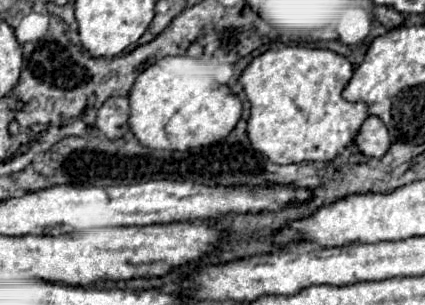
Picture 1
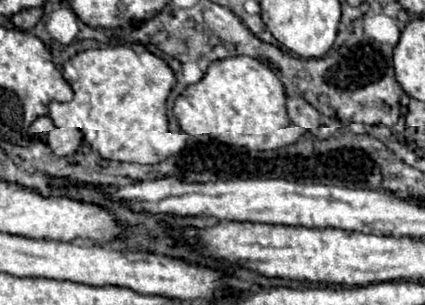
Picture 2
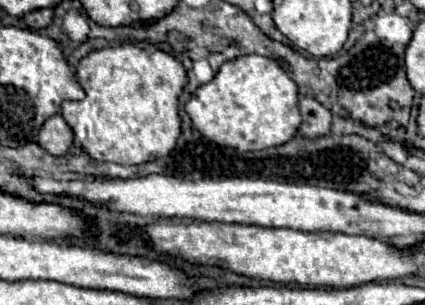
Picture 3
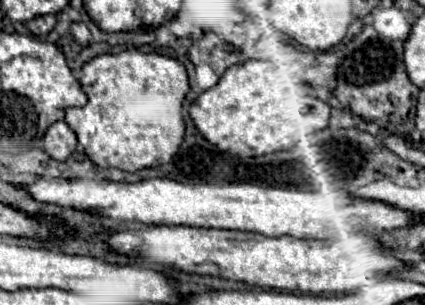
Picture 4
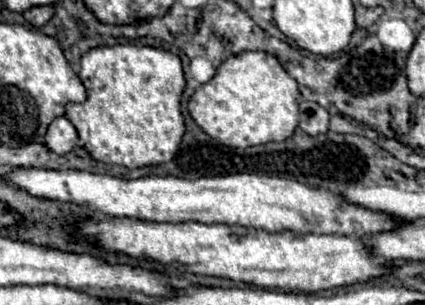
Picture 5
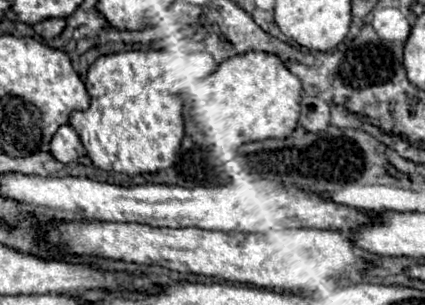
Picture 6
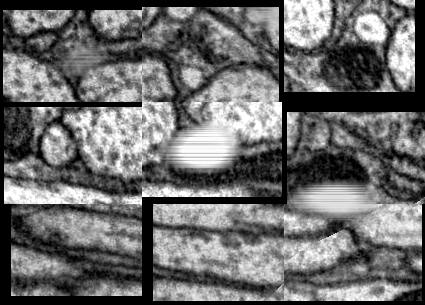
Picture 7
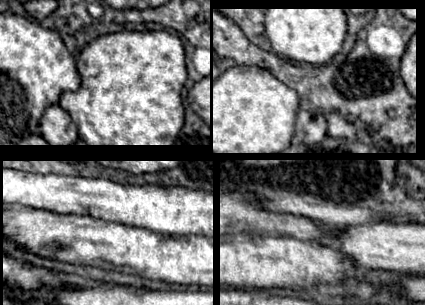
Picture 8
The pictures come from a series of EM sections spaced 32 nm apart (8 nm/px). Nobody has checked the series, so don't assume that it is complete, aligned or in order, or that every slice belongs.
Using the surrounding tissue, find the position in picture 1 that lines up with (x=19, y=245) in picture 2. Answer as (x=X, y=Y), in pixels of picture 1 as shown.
(x=416, y=246)

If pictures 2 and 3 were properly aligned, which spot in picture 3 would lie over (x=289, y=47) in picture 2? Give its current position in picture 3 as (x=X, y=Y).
(x=300, y=46)

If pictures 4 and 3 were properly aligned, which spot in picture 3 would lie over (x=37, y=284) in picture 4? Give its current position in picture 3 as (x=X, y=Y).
(x=35, y=278)

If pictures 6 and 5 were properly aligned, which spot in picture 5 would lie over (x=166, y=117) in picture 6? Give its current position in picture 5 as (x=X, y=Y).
(x=169, y=115)

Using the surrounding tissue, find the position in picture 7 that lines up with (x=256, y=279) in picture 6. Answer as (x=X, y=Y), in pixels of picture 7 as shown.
(x=252, y=279)

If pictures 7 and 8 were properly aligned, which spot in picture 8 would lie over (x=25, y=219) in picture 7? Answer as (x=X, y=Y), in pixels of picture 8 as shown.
(x=31, y=228)

